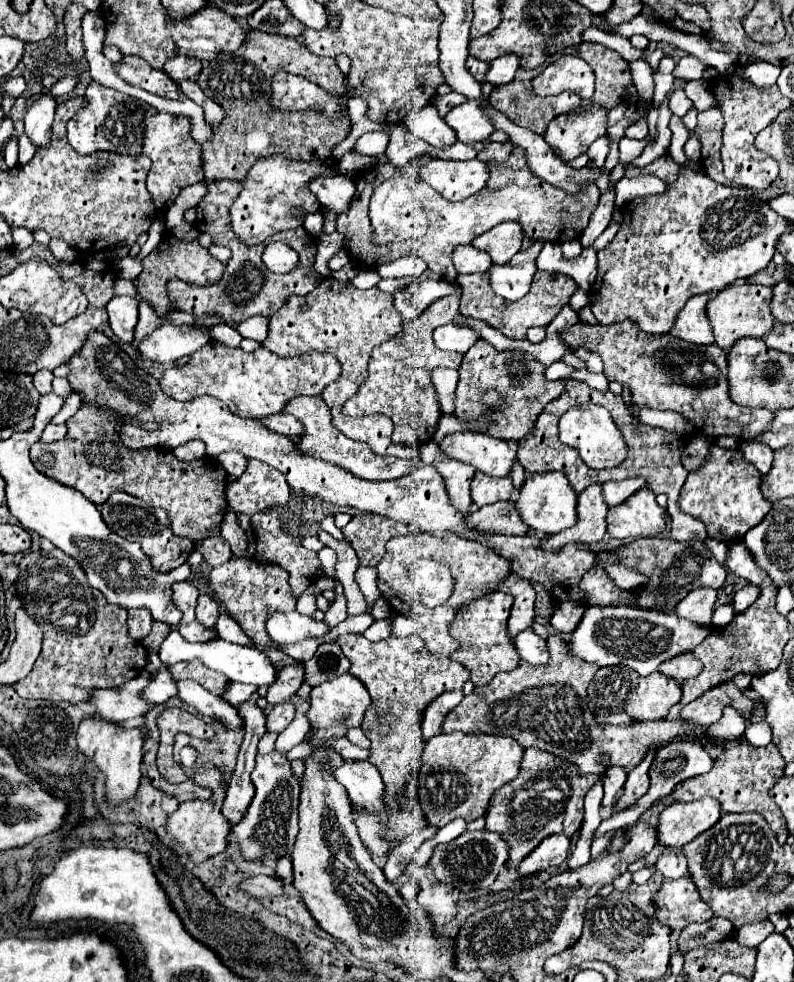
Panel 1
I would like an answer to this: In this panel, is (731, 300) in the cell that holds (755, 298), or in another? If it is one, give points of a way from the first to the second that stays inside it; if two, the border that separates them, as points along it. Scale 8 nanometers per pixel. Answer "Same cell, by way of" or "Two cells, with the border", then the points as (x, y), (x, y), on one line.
Same cell, by way of (739, 306)

